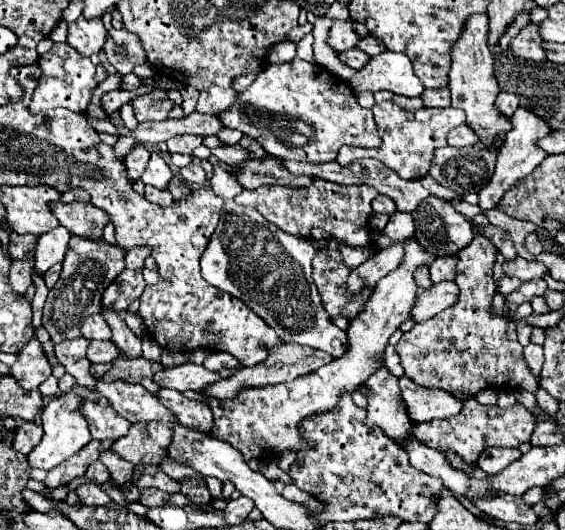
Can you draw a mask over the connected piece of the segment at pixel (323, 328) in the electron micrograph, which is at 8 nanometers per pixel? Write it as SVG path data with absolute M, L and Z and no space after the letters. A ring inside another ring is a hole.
M214 166L210 188L224 198L224 206L218 226L200 258L202 278L222 292L242 300L252 312L266 320L284 342L312 346L332 354L334 358L342 356L342 352L346 352L346 334L330 322L312 280L310 262L316 254L314 244L282 232L254 208L236 204L234 196L242 188L230 170Z

